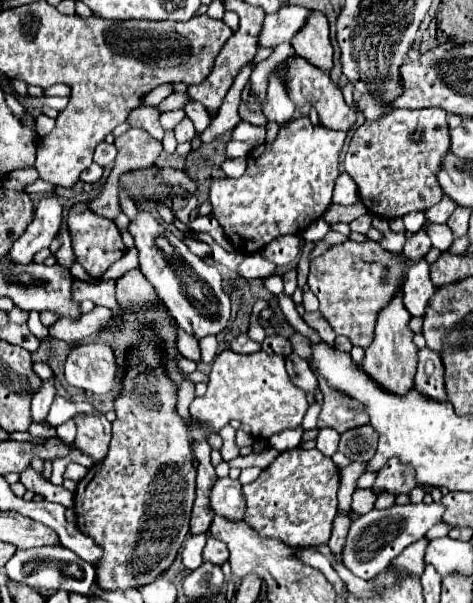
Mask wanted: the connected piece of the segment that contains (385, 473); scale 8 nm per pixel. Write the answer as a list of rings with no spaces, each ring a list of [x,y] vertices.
[[[393,458],[377,472],[377,478],[375,478],[375,484],[371,486],[371,490],[375,494],[389,492],[393,496],[399,496],[399,494],[409,494],[417,486],[419,486],[419,482],[417,482],[413,470],[409,470],[409,466],[397,462],[397,458]]]

